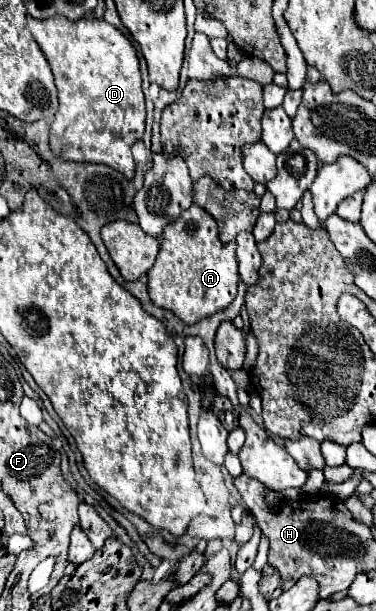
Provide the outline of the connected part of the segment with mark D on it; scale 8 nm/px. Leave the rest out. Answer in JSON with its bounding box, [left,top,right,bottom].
[27,18,145,180]

